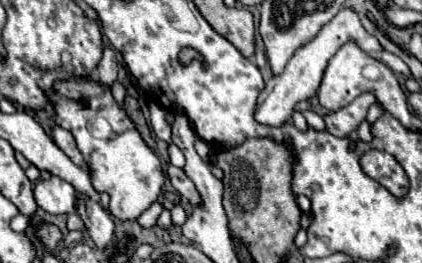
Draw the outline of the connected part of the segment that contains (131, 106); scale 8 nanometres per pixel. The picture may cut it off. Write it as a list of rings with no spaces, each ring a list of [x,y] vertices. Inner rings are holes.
[[[127,96],[127,98],[125,98],[123,110],[125,110],[125,114],[133,120],[133,124],[135,124],[135,128],[137,128],[137,132],[141,134],[141,138],[145,140],[145,144],[153,150],[153,148],[155,148],[155,140],[153,140],[151,130],[149,130],[147,122],[145,122],[145,116],[143,116],[143,112],[141,112],[141,108],[139,108],[139,104],[137,104],[137,100],[135,100],[133,96]]]

